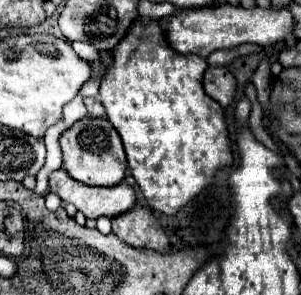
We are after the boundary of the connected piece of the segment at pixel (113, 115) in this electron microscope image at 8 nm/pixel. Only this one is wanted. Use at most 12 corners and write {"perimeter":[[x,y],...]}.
{"perimeter":[[135,21],[97,99],[153,211],[233,163],[207,61]]}

